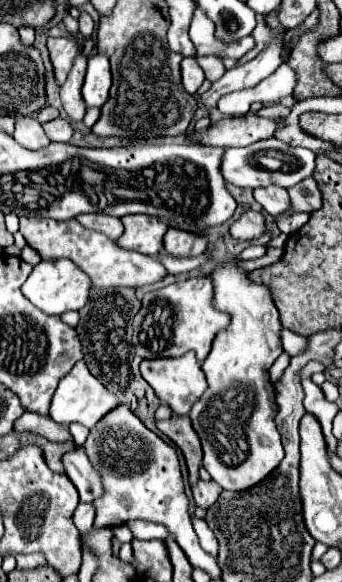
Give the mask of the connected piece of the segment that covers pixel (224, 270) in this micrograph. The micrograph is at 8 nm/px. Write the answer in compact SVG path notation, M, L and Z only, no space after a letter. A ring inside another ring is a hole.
M221 263L211 273L211 279L215 289L213 305L231 315L231 325L215 337L213 349L203 361L209 389L193 405L189 417L201 439L203 467L211 479L227 491L243 491L263 481L283 459L281 439L275 429L275 389L269 379L269 367L283 351L279 341L281 323L269 291L263 285L247 281L247 273L239 267ZM243 409L249 409L245 421ZM235 433L245 433L249 445L245 461L243 457L235 457Z

